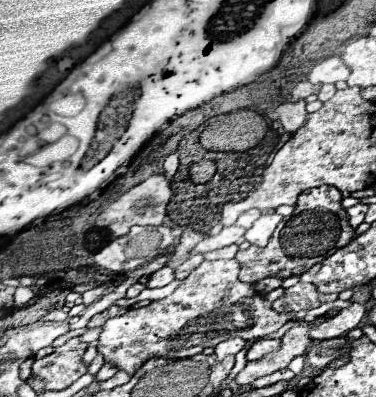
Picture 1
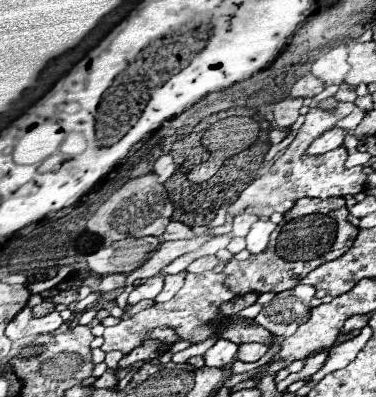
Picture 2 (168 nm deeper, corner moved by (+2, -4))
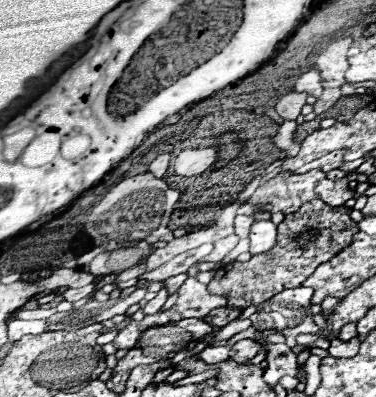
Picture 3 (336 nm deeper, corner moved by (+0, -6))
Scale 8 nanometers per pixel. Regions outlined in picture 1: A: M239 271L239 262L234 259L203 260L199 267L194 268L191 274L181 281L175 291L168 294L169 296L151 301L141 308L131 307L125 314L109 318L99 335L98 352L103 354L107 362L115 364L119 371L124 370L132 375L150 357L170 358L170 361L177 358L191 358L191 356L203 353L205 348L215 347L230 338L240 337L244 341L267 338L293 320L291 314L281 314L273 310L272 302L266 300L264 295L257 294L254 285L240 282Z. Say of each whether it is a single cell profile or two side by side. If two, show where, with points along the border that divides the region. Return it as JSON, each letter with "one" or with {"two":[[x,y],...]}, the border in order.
{"A":"one"}

